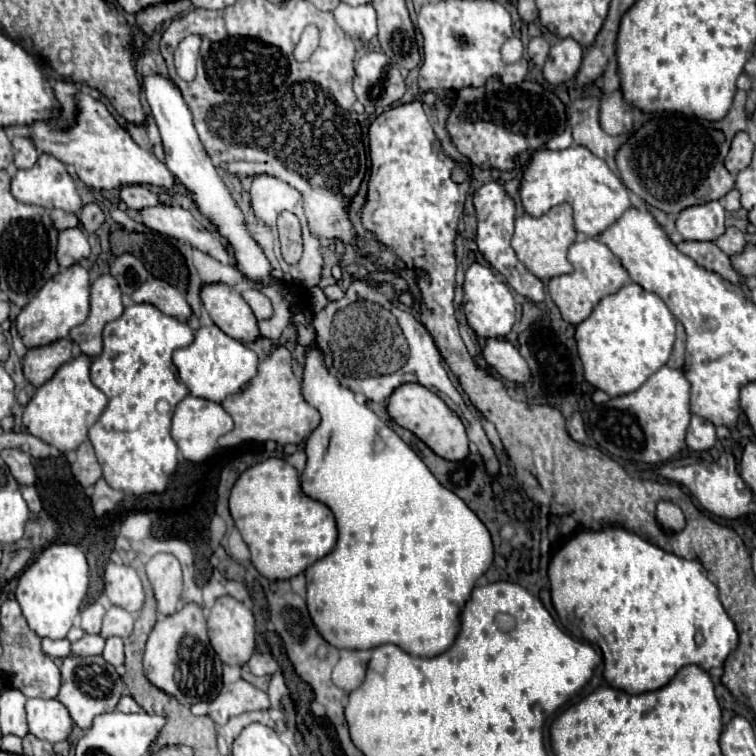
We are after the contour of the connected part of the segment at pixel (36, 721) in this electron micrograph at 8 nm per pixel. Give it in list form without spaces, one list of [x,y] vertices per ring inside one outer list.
[[[29,698],[25,710],[27,710],[29,732],[51,744],[65,740],[73,728],[73,720],[67,708],[57,700]]]

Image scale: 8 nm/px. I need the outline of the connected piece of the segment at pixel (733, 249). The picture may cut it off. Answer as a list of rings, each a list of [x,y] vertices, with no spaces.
[[[727,228],[727,232],[715,242],[727,256],[737,256],[745,250],[745,236],[737,228]]]

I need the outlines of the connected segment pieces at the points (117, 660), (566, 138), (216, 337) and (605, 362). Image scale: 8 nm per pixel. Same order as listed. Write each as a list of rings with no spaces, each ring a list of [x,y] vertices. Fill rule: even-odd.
[[[111,636],[111,638],[105,639],[105,647],[103,650],[103,658],[113,664],[113,666],[119,666],[123,664],[123,640],[119,640],[119,636]]]
[[[569,128],[563,132],[563,134],[559,134],[559,136],[553,136],[551,140],[547,140],[547,148],[549,150],[565,150],[565,148],[569,148],[573,144],[573,140],[571,140],[571,132],[569,132]]]
[[[215,324],[199,328],[189,346],[175,350],[173,364],[177,366],[177,374],[189,392],[211,402],[223,402],[229,394],[239,392],[257,374],[257,354],[243,342],[237,342],[221,332]]]
[[[631,282],[593,308],[577,326],[575,340],[585,380],[609,396],[623,396],[635,392],[653,372],[665,366],[675,342],[675,318],[659,296]]]

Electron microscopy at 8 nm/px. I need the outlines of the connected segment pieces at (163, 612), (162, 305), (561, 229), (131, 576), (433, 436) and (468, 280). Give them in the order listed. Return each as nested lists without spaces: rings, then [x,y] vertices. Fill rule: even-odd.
[[[155,554],[147,560],[147,578],[157,600],[157,624],[161,618],[179,612],[176,608],[183,588],[179,560],[171,554]]]
[[[149,278],[147,282],[143,282],[133,294],[131,294],[133,302],[147,302],[157,306],[163,314],[173,316],[177,320],[187,320],[191,316],[191,308],[185,302],[185,298],[181,296],[179,290],[175,290],[173,286],[169,286],[163,280],[157,278]]]
[[[559,204],[553,206],[541,218],[531,218],[527,214],[517,218],[511,246],[531,274],[535,274],[541,280],[549,280],[561,274],[569,274],[573,270],[567,260],[567,250],[575,242],[575,236],[577,232],[573,226],[573,208],[569,204]]]
[[[109,562],[103,580],[104,593],[109,596],[111,604],[127,612],[137,612],[143,606],[143,586],[137,572],[131,566],[117,566]]]
[[[421,384],[399,386],[389,398],[387,412],[389,412],[391,420],[395,420],[399,426],[411,430],[437,456],[441,456],[445,460],[451,460],[451,462],[461,462],[469,456],[469,438],[467,438],[465,424],[437,394],[433,394],[425,386],[421,386]]]
[[[479,262],[471,264],[465,272],[465,282],[463,282],[463,312],[467,316],[469,326],[475,330],[477,336],[481,338],[499,338],[507,336],[515,324],[515,300],[505,282],[501,282],[489,266],[483,266]]]

